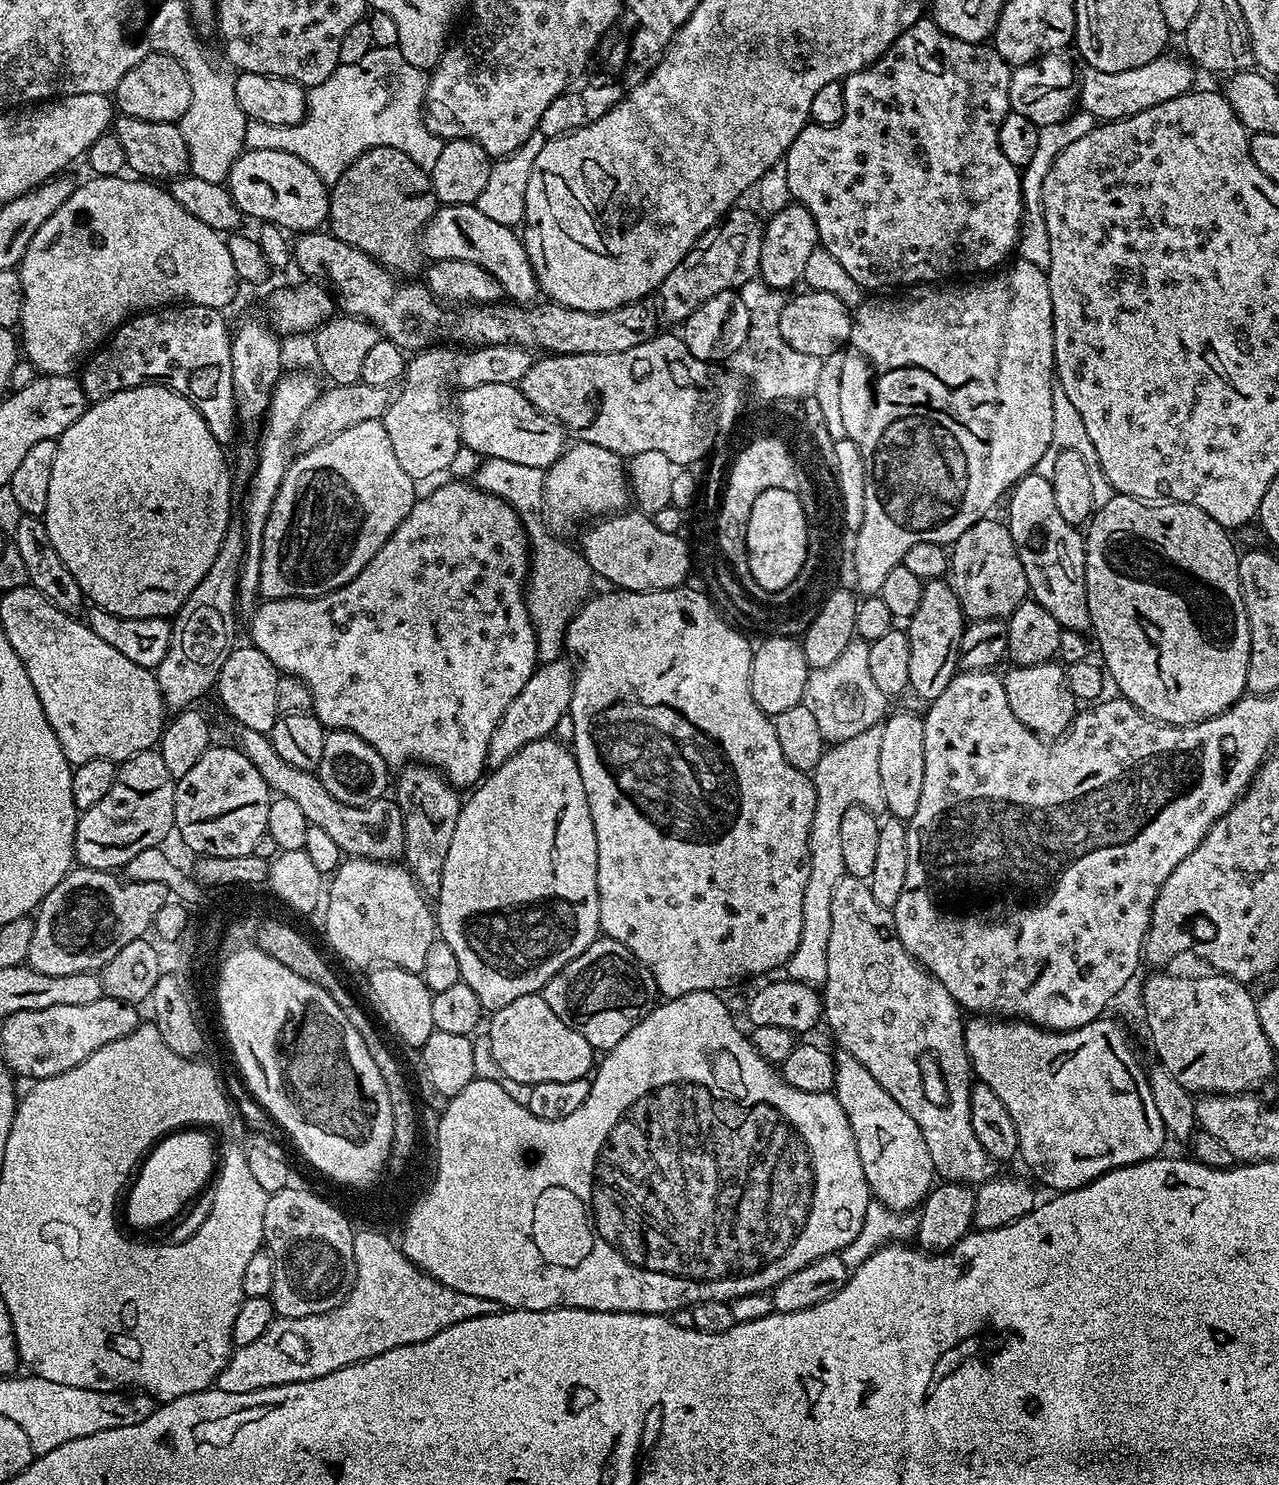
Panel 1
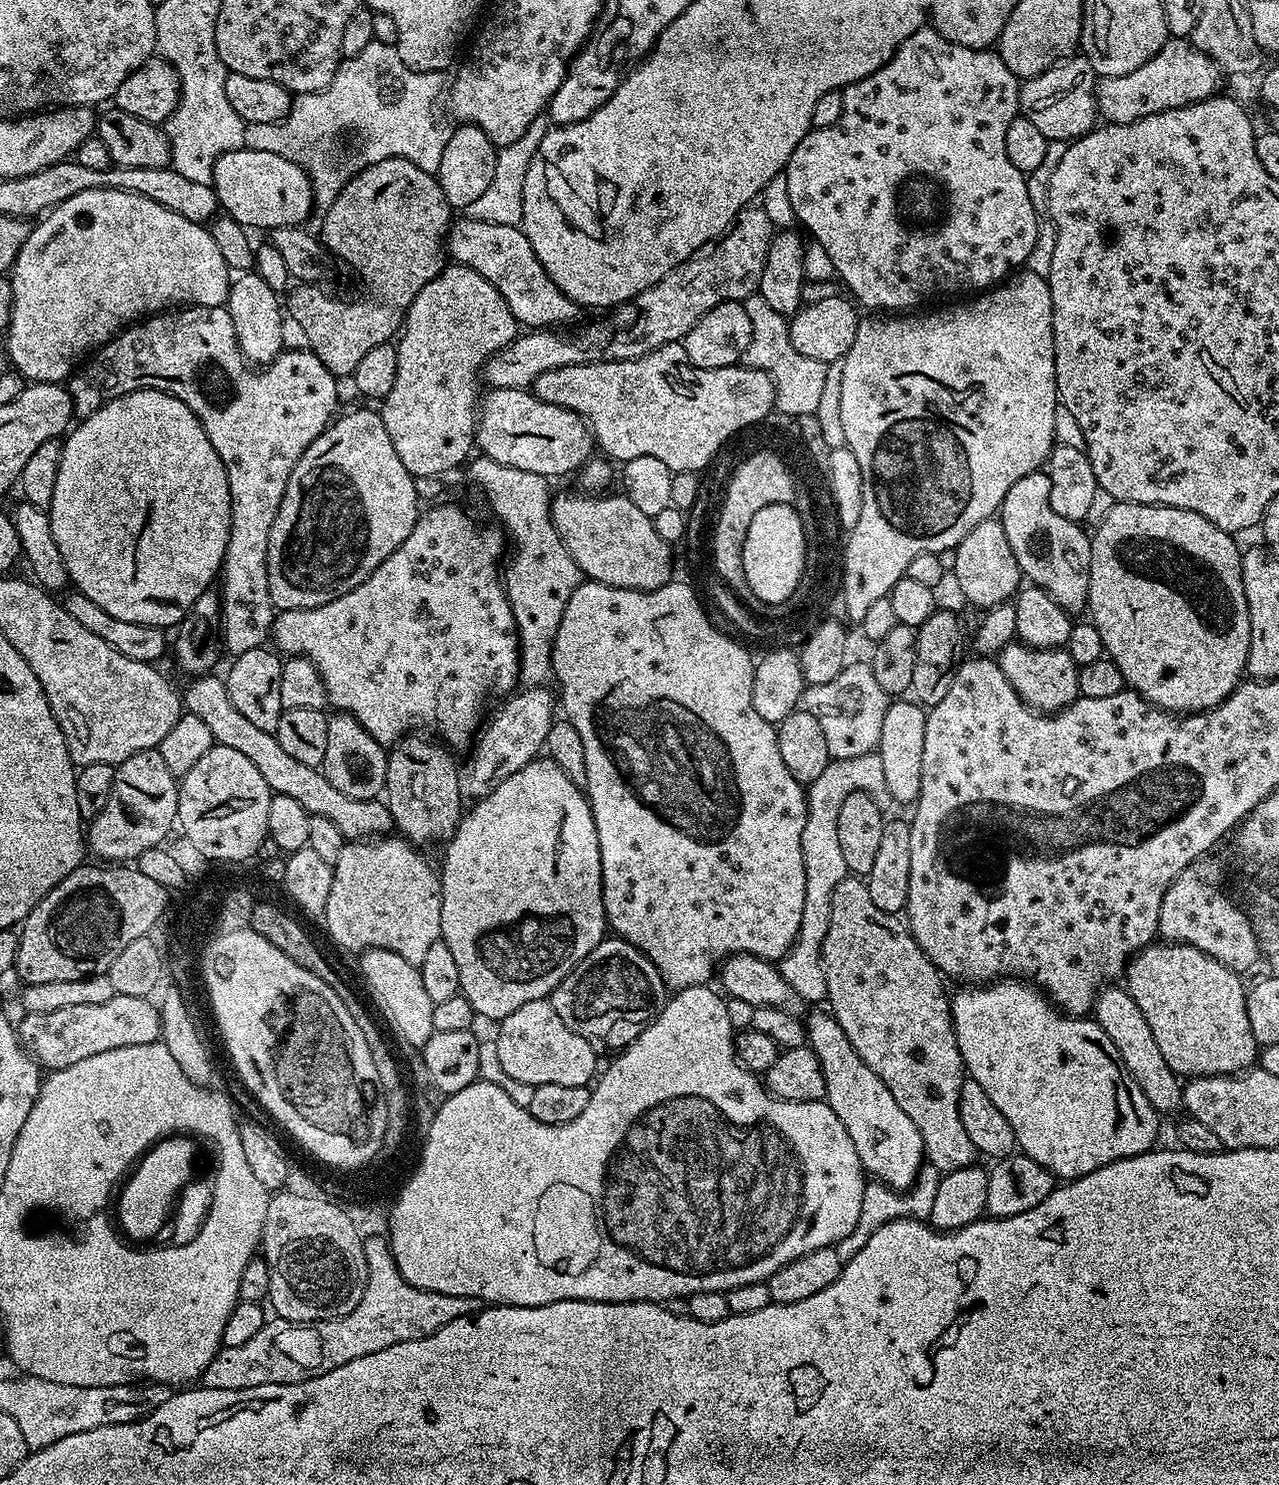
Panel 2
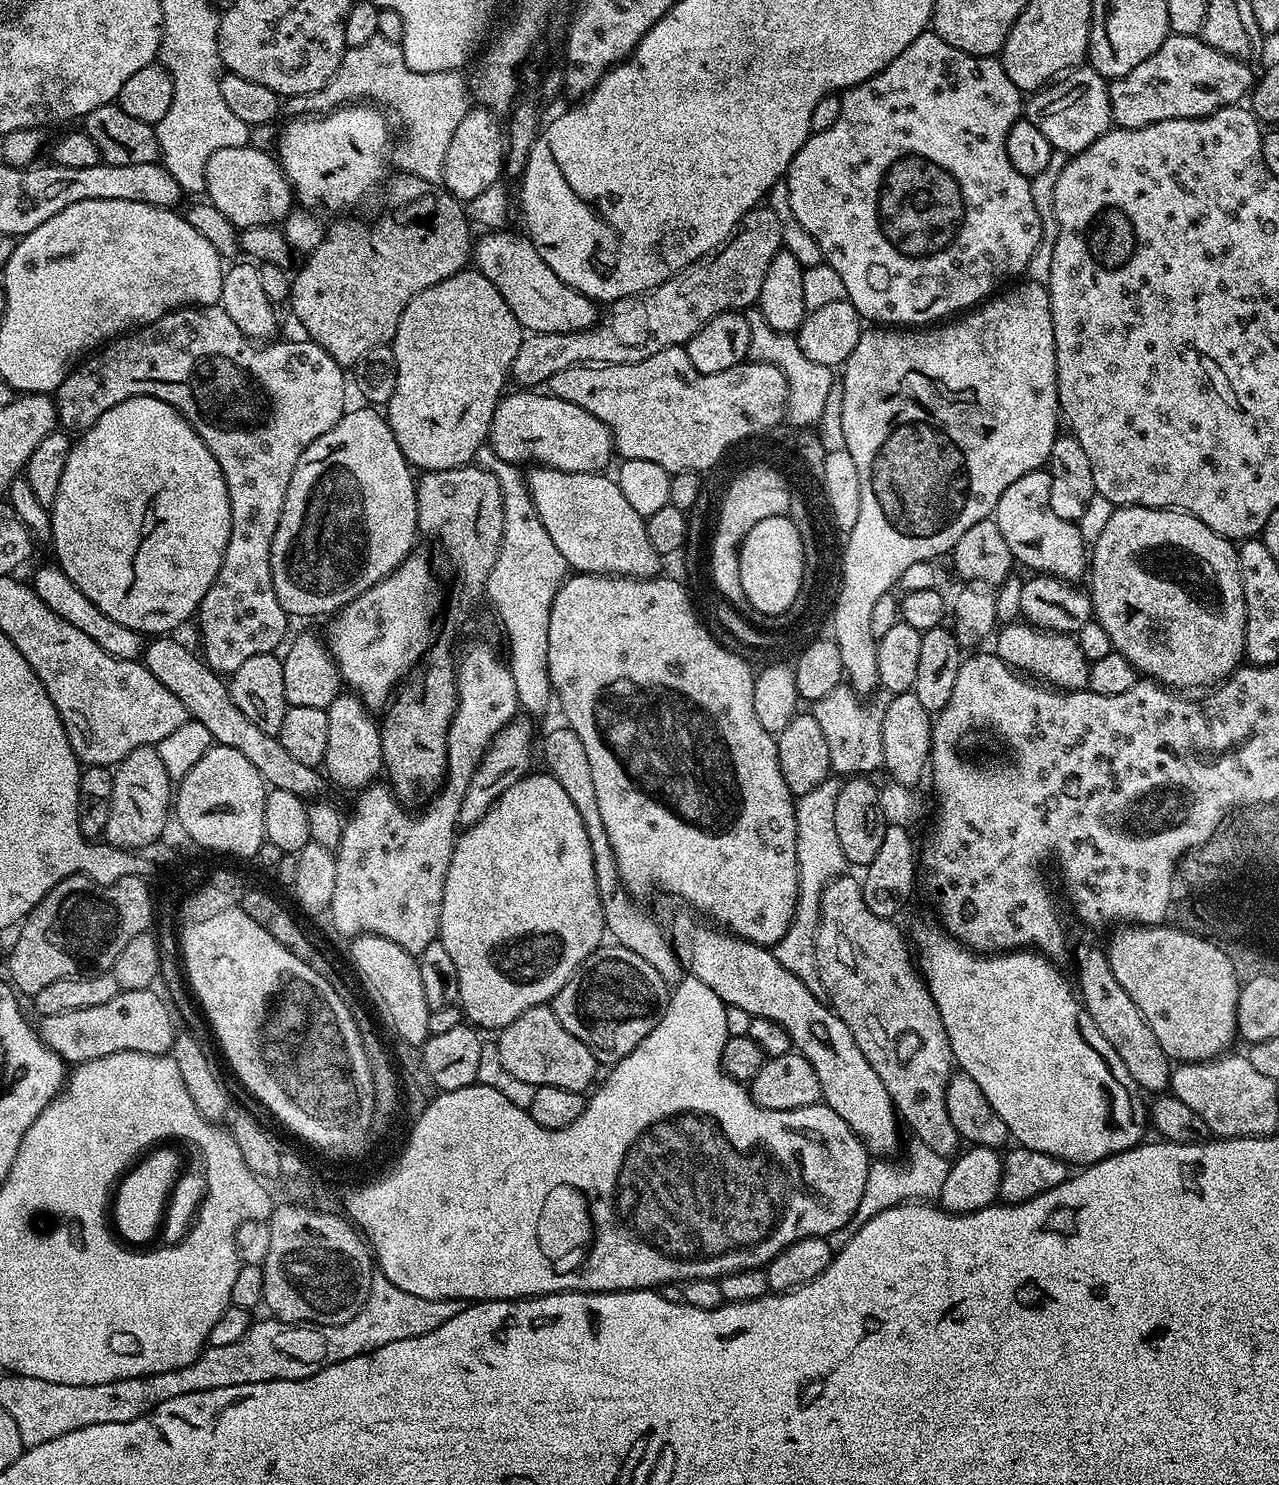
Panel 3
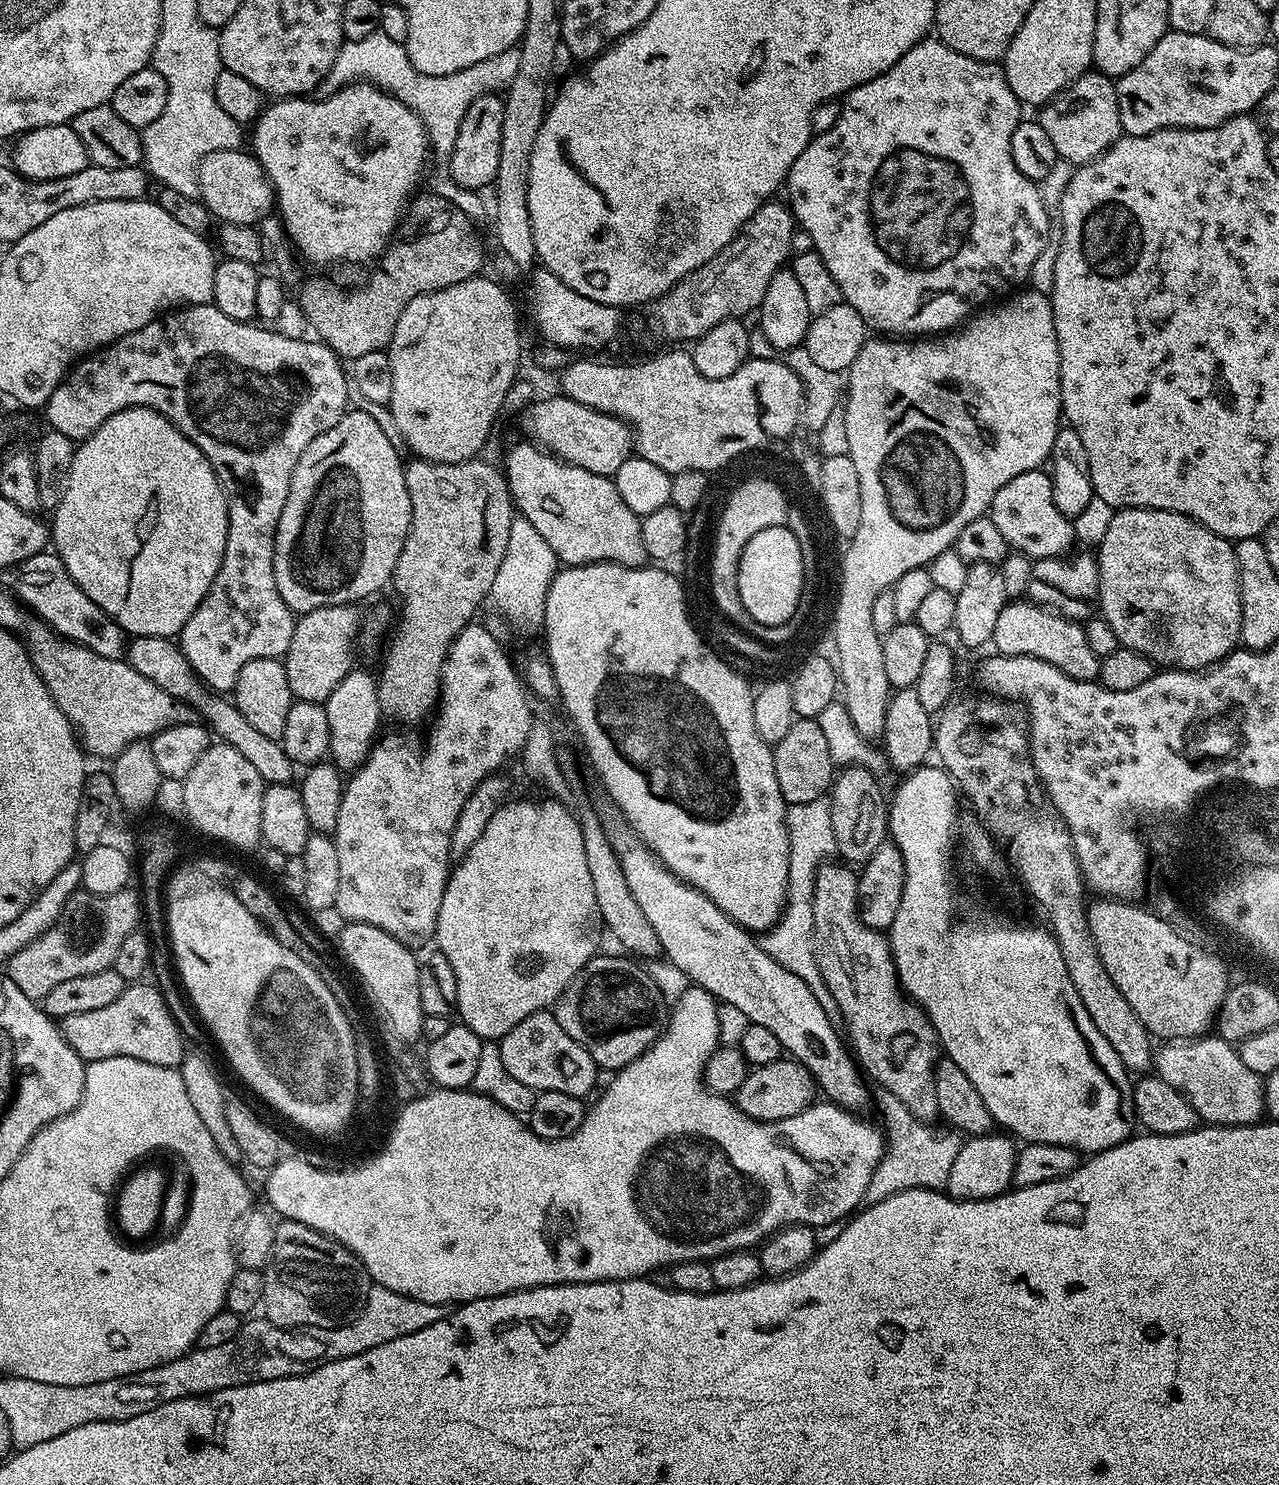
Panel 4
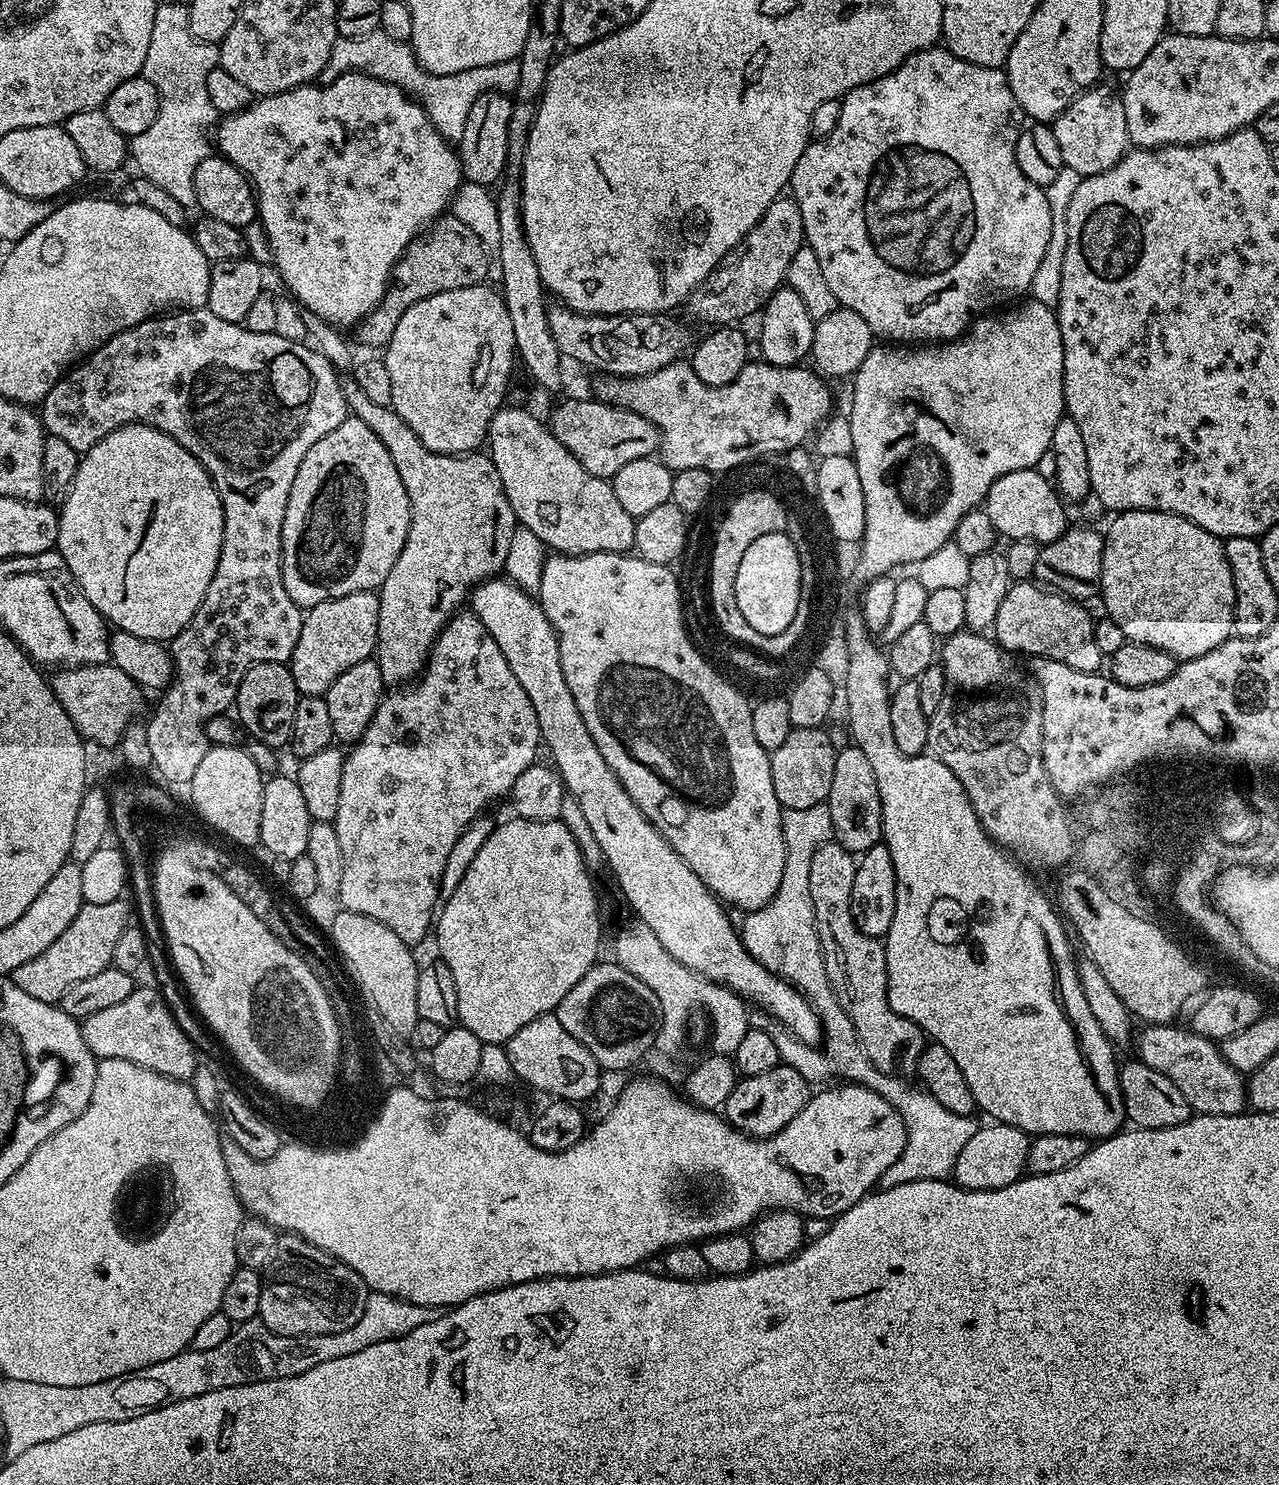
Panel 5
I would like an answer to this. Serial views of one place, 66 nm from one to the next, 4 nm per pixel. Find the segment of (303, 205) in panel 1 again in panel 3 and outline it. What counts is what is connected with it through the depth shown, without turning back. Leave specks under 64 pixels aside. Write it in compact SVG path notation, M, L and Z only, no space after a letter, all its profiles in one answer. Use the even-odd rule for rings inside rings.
M227 148L218 150L218 154L210 154L210 162L206 162L204 192L207 203L222 210L237 230L263 224L275 225L280 222L276 220L283 221L289 215L287 212L292 204L294 208L292 185L280 169L279 159L263 148Z

